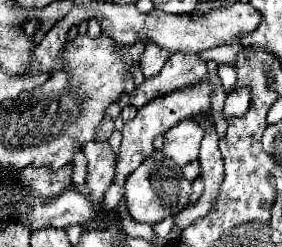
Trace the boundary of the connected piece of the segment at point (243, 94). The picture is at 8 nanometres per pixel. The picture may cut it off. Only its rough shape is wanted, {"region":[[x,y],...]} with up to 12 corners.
{"region":[[235,89],[225,99],[225,119],[249,109],[249,89]]}

